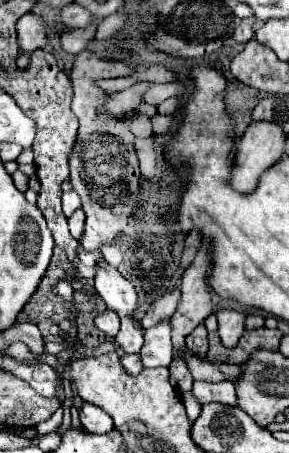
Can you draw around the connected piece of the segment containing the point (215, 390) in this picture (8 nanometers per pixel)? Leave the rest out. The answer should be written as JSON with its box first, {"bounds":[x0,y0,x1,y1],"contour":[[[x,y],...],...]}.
{"bounds":[191,380,235,405],"contour":[[[202,380],[193,381],[193,389],[191,389],[193,397],[201,403],[207,405],[211,402],[229,403],[235,405],[235,385],[231,381],[222,381],[219,383],[211,383]]]}

